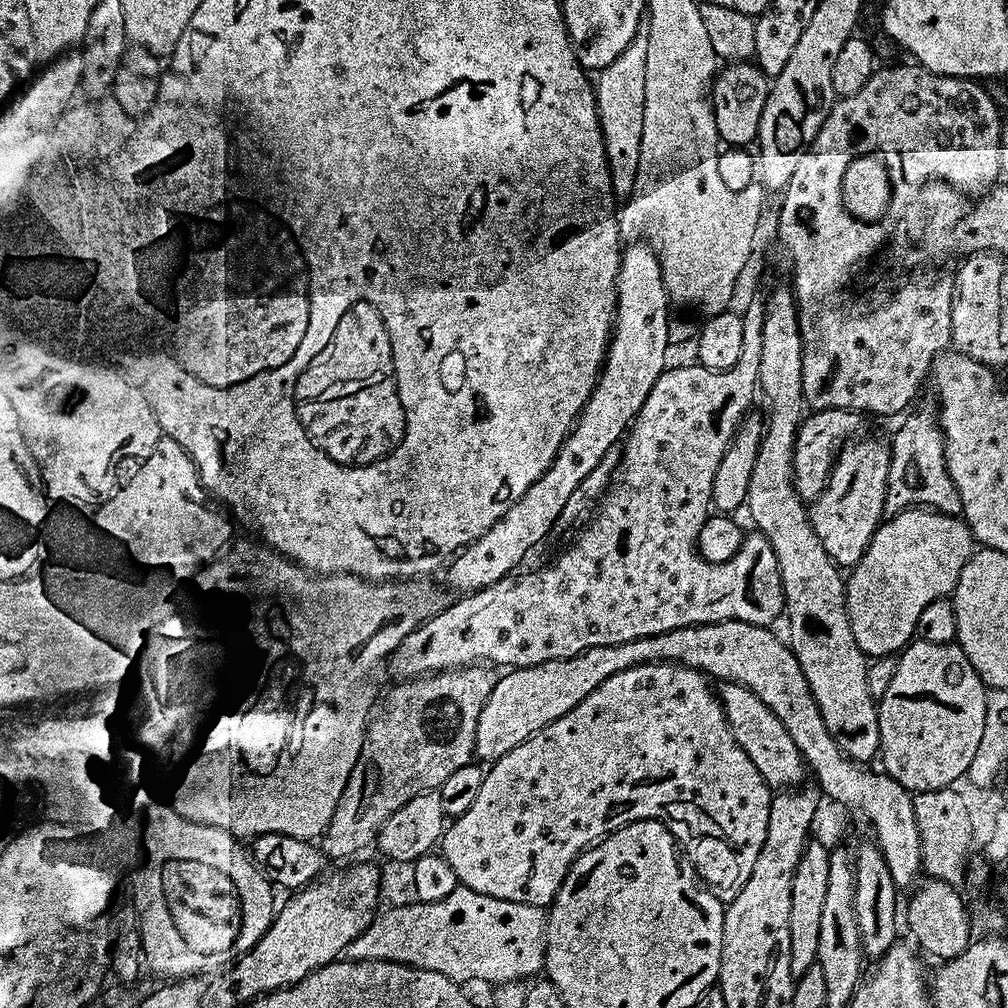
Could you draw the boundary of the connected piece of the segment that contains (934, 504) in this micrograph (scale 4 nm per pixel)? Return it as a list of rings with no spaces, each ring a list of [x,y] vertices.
[[[924,408],[911,412],[903,417],[904,425],[897,430],[896,437],[890,440],[884,516],[897,516],[907,508],[923,507],[944,516],[960,516],[962,502],[944,461],[944,442],[937,417],[933,413],[931,416]]]

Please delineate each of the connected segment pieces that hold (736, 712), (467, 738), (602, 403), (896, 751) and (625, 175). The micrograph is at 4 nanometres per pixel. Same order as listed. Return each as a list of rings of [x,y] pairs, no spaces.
[[[721,683],[718,688],[718,699],[724,705],[724,717],[728,720],[728,728],[732,731],[732,737],[738,742],[746,754],[754,762],[755,769],[772,790],[788,790],[799,785],[806,776],[806,765],[803,756],[800,755],[798,746],[794,746],[794,738],[782,726],[782,722],[746,686],[741,684]]]
[[[479,664],[431,673],[392,686],[394,688],[387,694],[379,716],[375,715],[368,725],[363,749],[354,770],[348,775],[331,822],[321,835],[318,846],[327,859],[348,858],[368,844],[373,845],[382,825],[406,802],[420,793],[437,791],[456,769],[471,763],[476,751],[478,717],[497,679],[493,667]]]
[[[632,244],[629,248],[627,245],[620,253],[616,318],[612,321],[608,354],[594,390],[542,478],[538,478],[538,482],[534,482],[534,486],[530,486],[530,490],[526,490],[526,494],[522,494],[522,498],[518,498],[518,502],[514,502],[514,506],[486,530],[486,534],[479,536],[447,565],[448,584],[457,588],[457,593],[480,592],[499,580],[509,579],[513,575],[511,572],[523,565],[526,550],[557,527],[556,519],[579,490],[580,483],[603,462],[604,455],[615,444],[617,447],[621,443],[638,410],[642,410],[646,394],[654,390],[654,382],[658,382],[669,363],[668,308],[668,287],[657,249],[647,248],[644,244]]]
[[[913,639],[899,653],[894,678],[886,686],[886,694],[878,701],[880,714],[879,759],[884,759],[883,771],[915,794],[947,788],[954,778],[967,773],[974,754],[982,742],[982,730],[986,726],[986,685],[978,678],[974,666],[966,658],[959,644],[939,644]]]
[[[647,31],[634,34],[630,46],[610,62],[610,66],[599,69],[594,80],[596,113],[600,119],[602,138],[606,146],[606,162],[611,170],[614,196],[629,199],[637,188],[637,170],[642,146],[642,114],[646,110],[646,46]]]

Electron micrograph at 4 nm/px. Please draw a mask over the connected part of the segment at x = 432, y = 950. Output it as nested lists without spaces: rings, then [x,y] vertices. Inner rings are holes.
[[[459,886],[441,901],[398,905],[386,911],[350,942],[347,959],[389,960],[434,970],[457,982],[492,980],[493,985],[527,981],[527,976],[544,967],[546,912],[533,904],[510,902]]]

